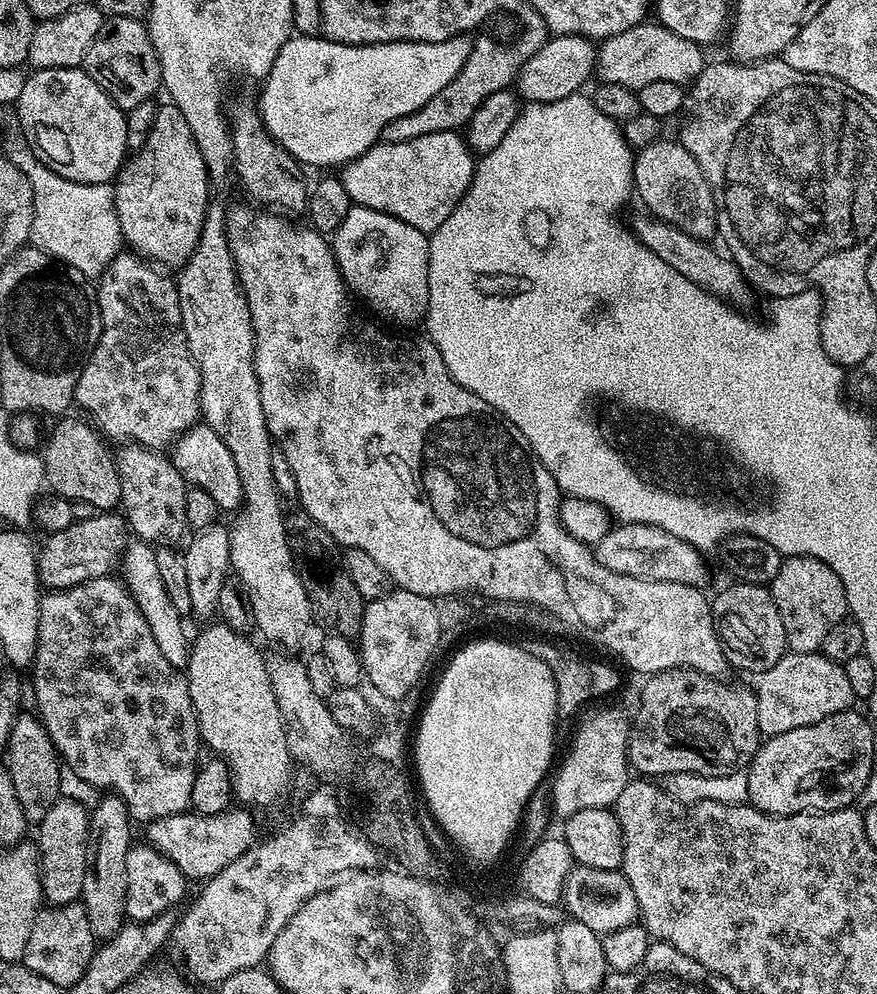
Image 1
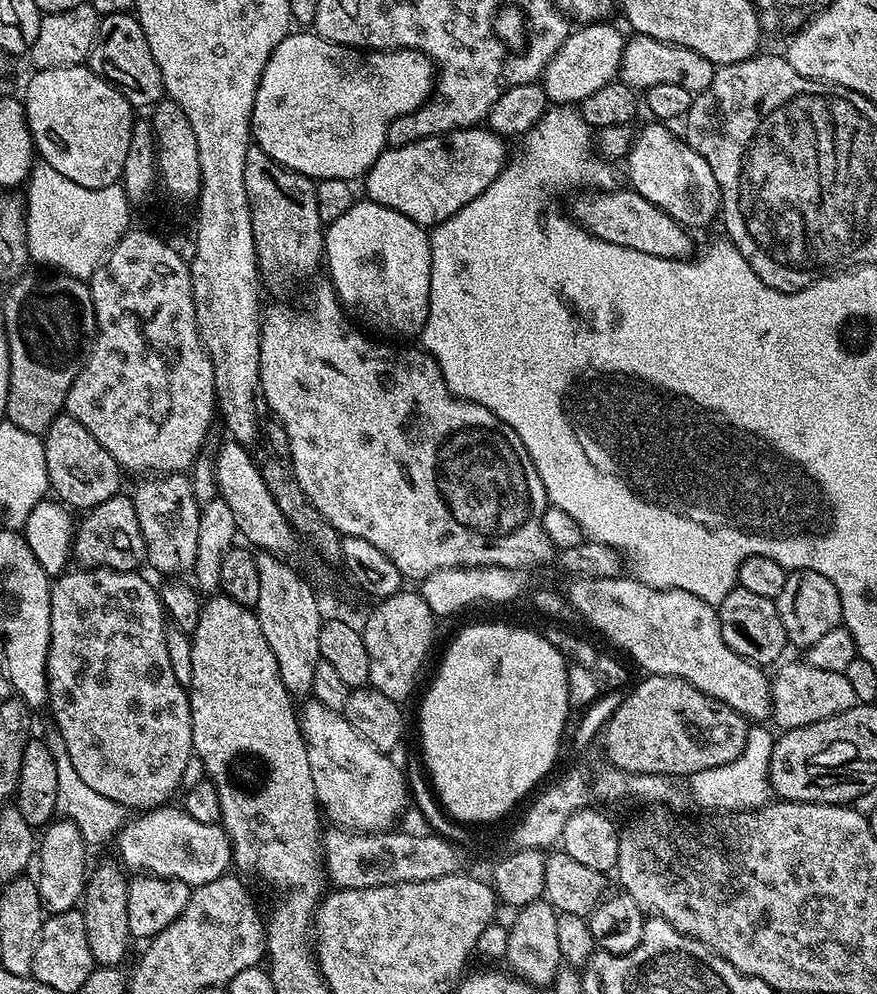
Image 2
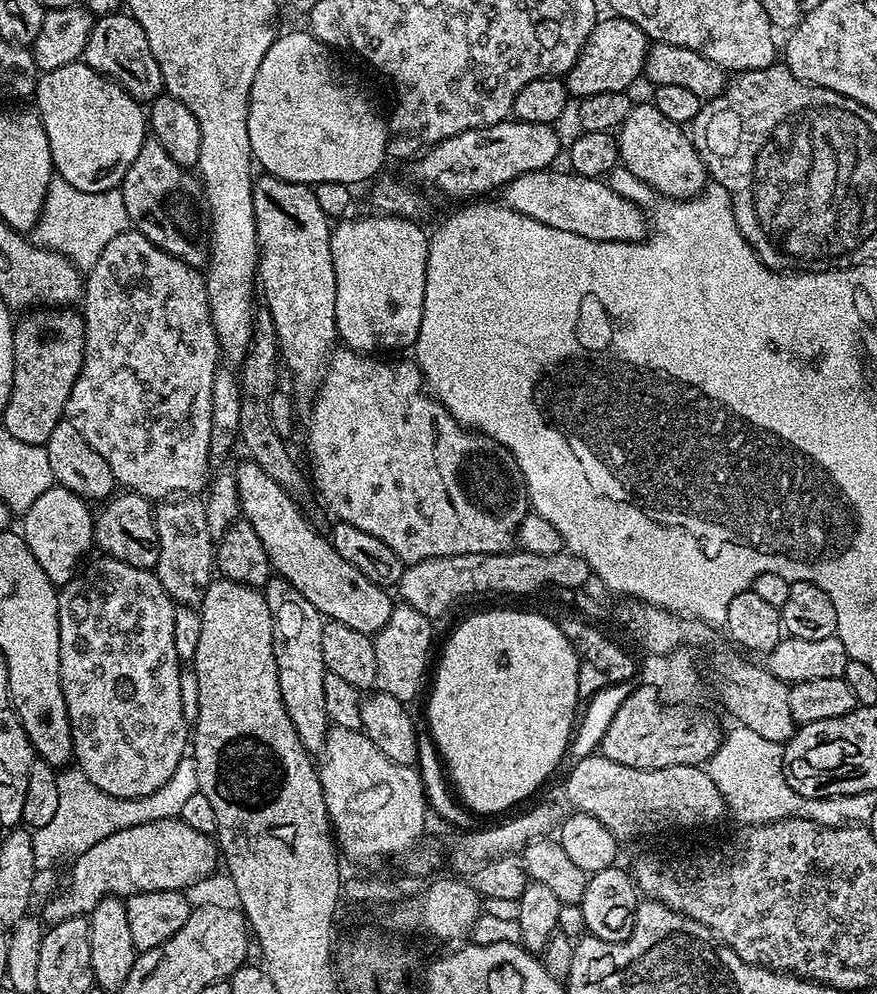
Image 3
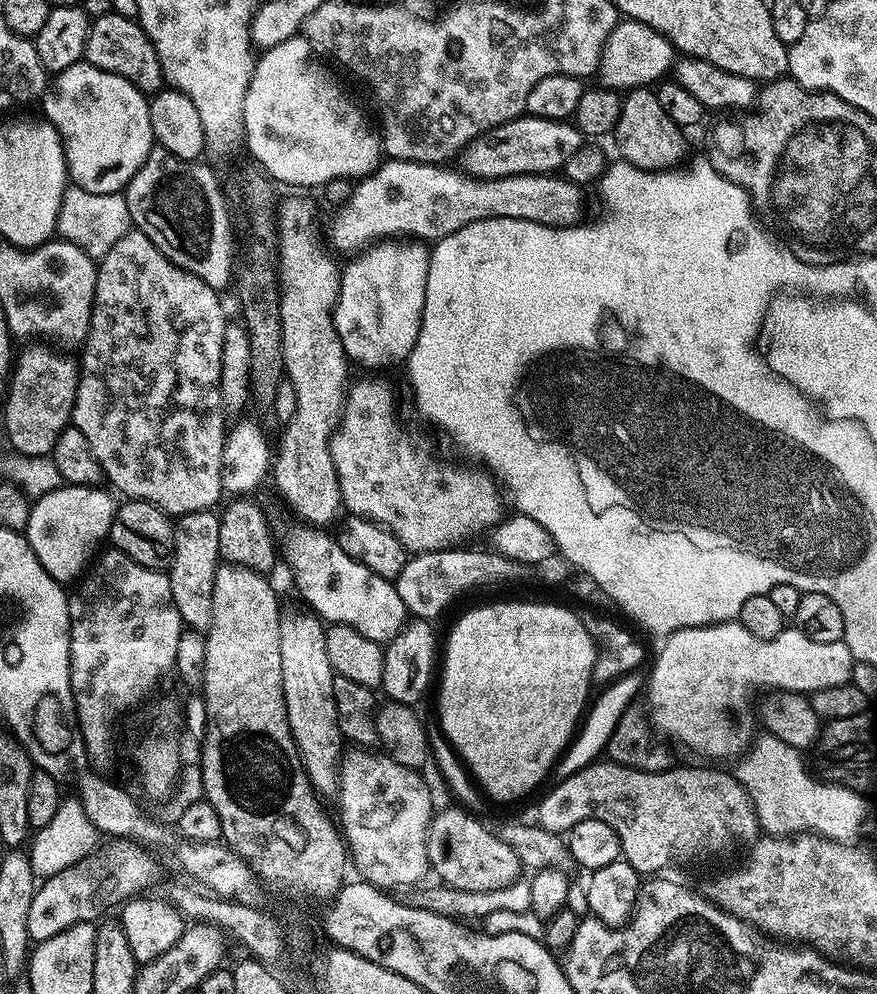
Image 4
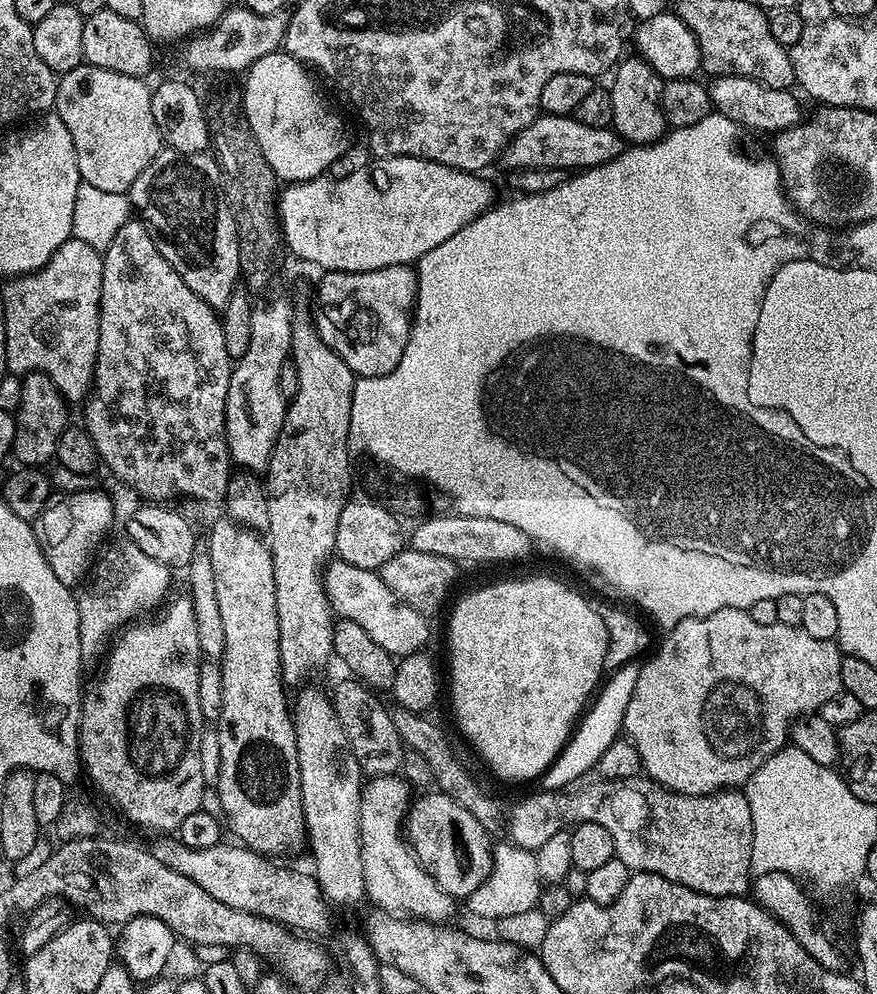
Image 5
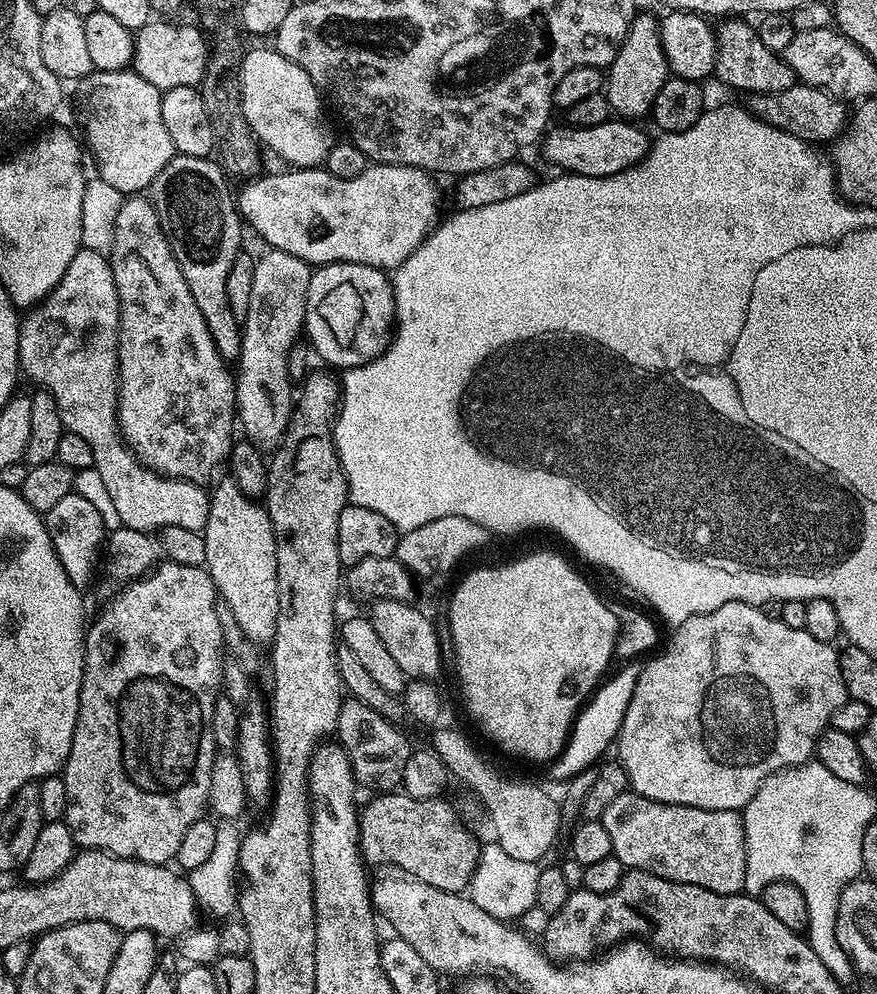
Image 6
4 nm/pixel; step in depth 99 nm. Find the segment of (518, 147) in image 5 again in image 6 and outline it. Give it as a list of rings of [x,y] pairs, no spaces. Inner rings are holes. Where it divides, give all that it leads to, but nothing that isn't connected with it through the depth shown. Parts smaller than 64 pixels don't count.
[[[609,118],[598,126],[553,127],[542,140],[544,156],[556,170],[563,170],[573,176],[613,176],[634,167],[648,153],[650,136],[640,126],[623,118]]]

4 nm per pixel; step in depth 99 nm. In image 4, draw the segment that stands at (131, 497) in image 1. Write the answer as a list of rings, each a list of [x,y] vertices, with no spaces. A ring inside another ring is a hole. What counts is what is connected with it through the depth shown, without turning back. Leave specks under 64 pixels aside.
[[[215,511],[191,512],[175,521],[176,534],[172,563],[166,571],[170,578],[170,594],[174,594],[174,607],[185,629],[207,633],[214,618],[214,578],[222,563],[218,546],[219,515]]]

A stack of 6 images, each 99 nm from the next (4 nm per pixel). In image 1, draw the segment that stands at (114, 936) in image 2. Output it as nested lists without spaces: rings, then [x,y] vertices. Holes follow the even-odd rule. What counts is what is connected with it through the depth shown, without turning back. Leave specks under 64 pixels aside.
[[[115,794],[101,795],[91,809],[87,842],[90,863],[85,870],[79,899],[86,910],[86,918],[90,918],[90,930],[100,942],[109,940],[126,923],[126,854],[134,843],[132,827],[128,807]]]

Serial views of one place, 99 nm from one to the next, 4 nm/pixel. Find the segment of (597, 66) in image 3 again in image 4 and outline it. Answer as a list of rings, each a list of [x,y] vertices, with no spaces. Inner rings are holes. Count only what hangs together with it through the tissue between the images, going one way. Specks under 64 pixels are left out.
[[[624,18],[614,26],[608,44],[604,47],[598,76],[604,79],[601,81],[605,88],[631,90],[652,86],[663,81],[667,72],[669,75],[673,71],[677,59],[678,53],[664,33],[637,20]]]

